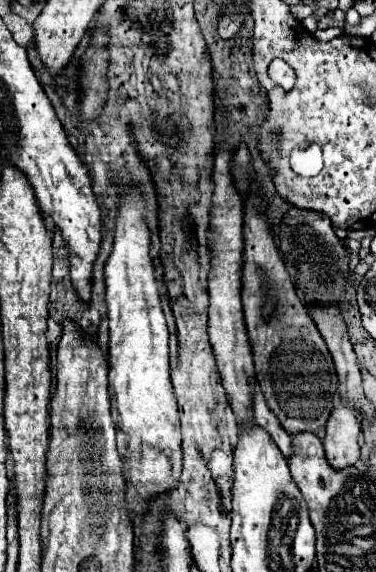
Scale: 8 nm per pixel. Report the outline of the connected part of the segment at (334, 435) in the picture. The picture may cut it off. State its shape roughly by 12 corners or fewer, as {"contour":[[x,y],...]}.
{"contour":[[338,403],[326,423],[324,451],[330,467],[360,459],[360,421]]}

